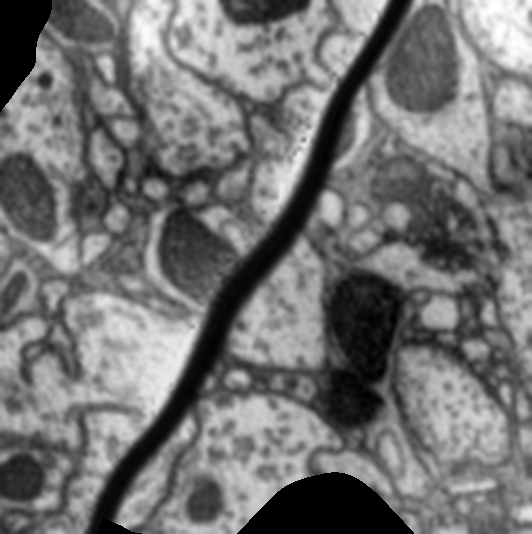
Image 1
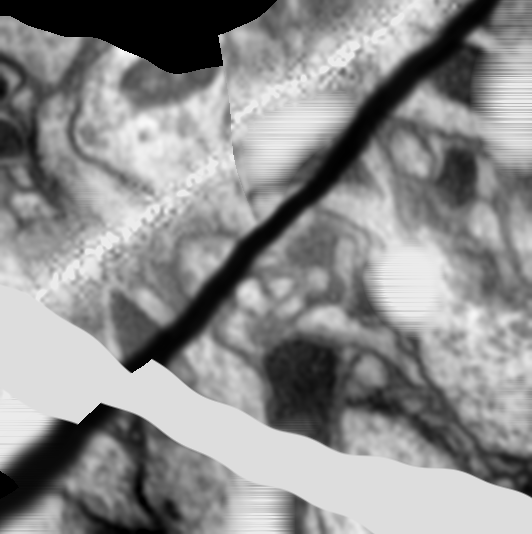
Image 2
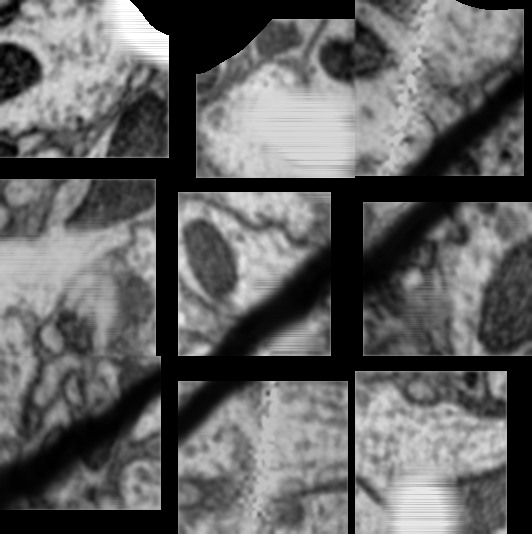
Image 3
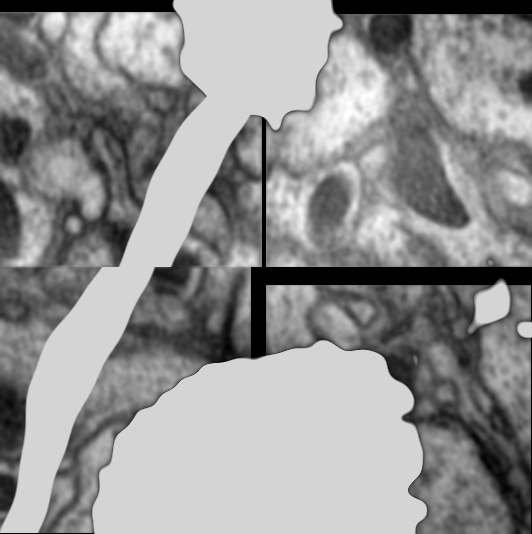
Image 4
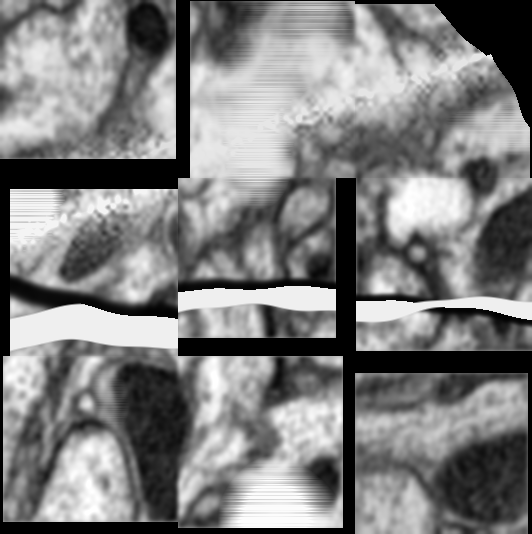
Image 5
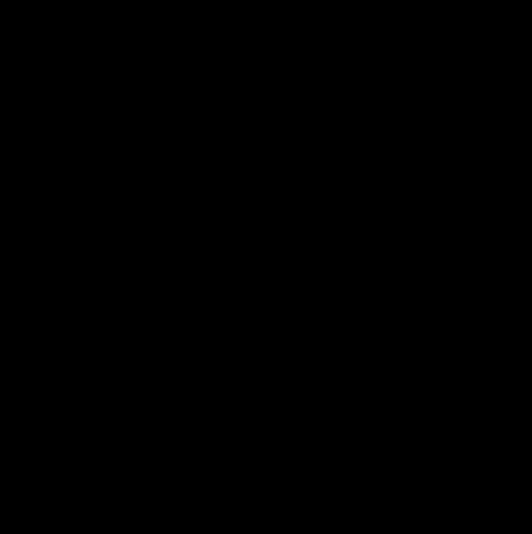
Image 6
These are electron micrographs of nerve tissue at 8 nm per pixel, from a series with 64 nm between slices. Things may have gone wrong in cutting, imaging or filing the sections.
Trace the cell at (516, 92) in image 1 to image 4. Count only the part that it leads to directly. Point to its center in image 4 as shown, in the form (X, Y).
(515, 188)

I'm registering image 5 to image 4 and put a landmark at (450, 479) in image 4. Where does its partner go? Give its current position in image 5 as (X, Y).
(84, 487)

